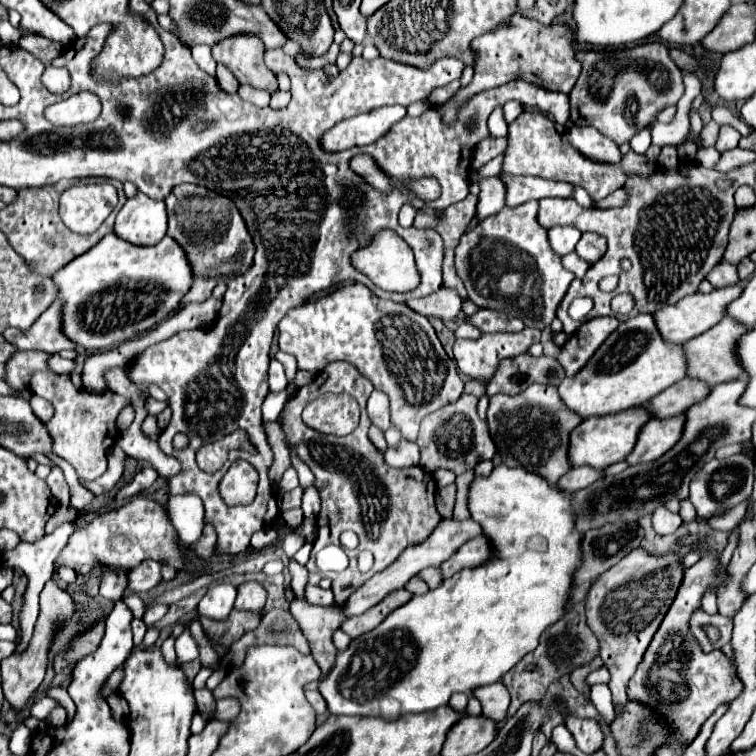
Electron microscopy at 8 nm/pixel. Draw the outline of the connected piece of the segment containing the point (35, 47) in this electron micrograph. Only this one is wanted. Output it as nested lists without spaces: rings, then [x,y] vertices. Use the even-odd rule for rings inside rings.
[[[27,35],[27,37],[21,37],[19,47],[31,51],[31,53],[37,55],[43,63],[49,63],[51,59],[55,59],[55,57],[59,57],[59,55],[63,53],[63,45],[61,45],[61,43],[49,41],[47,37],[39,37],[39,35]]]

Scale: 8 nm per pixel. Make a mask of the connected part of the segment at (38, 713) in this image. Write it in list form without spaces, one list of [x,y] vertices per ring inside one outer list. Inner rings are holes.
[[[39,697],[35,703],[33,703],[33,707],[31,707],[31,717],[35,717],[35,719],[47,719],[47,715],[51,713],[51,709],[57,705],[57,701],[53,701],[53,699],[49,699],[49,697]]]

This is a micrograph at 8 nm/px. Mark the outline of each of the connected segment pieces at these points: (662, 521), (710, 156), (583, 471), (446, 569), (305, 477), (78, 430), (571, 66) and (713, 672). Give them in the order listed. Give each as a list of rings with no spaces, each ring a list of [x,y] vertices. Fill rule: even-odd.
[[[665,505],[663,507],[657,507],[657,511],[653,513],[653,527],[659,535],[665,535],[669,533],[669,529],[679,529],[681,527],[681,517],[679,513],[671,513]]]
[[[708,147],[699,149],[695,161],[699,165],[706,168],[713,168],[717,161],[719,161],[721,154],[715,149],[715,147]]]
[[[573,467],[567,475],[561,477],[557,487],[563,489],[563,491],[573,493],[573,491],[579,491],[583,487],[589,487],[591,483],[595,483],[595,481],[599,481],[603,477],[605,475],[603,475],[601,469],[595,469],[595,467]]]
[[[483,535],[467,541],[451,559],[447,559],[445,563],[441,563],[441,575],[443,579],[455,575],[461,569],[471,569],[471,567],[479,567],[483,565],[487,559],[491,557],[491,547],[487,545],[487,539]]]
[[[295,451],[291,453],[291,465],[297,470],[300,486],[315,486],[315,477],[312,471],[299,457],[297,457],[297,455],[295,455]]]
[[[35,373],[31,379],[31,391],[55,407],[55,417],[47,423],[49,435],[53,437],[53,453],[71,463],[77,475],[83,479],[97,479],[107,471],[107,451],[115,441],[105,441],[107,437],[117,435],[115,419],[119,411],[129,405],[129,401],[113,391],[105,393],[87,393],[75,389],[71,385],[69,375],[55,375],[55,373]]]
[[[515,13],[509,23],[499,25],[491,33],[477,37],[471,47],[477,55],[473,81],[467,87],[459,89],[445,105],[435,107],[437,111],[441,111],[445,125],[451,125],[457,119],[459,109],[481,91],[501,87],[513,79],[523,79],[549,91],[569,93],[581,73],[581,63],[575,59],[575,31],[569,25],[545,27],[535,19],[523,17],[521,13]]]
[[[715,555],[701,557],[693,567],[685,571],[685,579],[679,587],[679,595],[675,597],[669,613],[665,615],[655,639],[647,647],[643,661],[639,663],[635,675],[629,681],[627,695],[629,699],[637,699],[657,711],[679,731],[683,739],[691,743],[699,727],[707,721],[707,717],[725,701],[733,701],[741,693],[741,681],[729,663],[729,659],[721,651],[703,653],[697,639],[689,631],[689,621],[693,611],[701,607],[701,599],[705,589],[719,589],[729,581],[729,573],[721,571],[719,559]]]

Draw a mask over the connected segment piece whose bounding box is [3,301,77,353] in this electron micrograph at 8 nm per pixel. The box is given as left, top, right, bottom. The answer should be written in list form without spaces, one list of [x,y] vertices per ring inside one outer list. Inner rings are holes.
[[[55,301],[27,331],[7,329],[3,335],[19,349],[39,349],[45,353],[59,353],[61,349],[75,349],[77,345],[61,331],[63,303]]]

